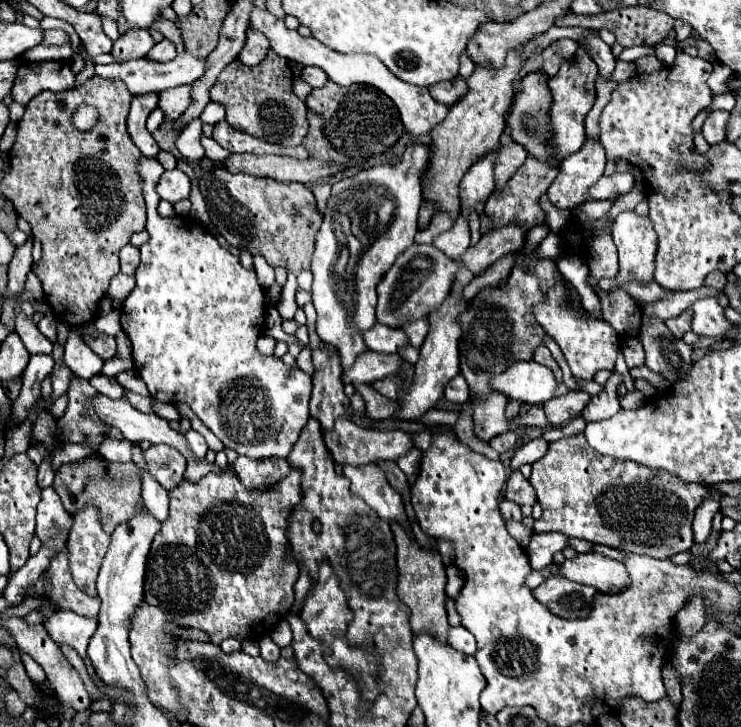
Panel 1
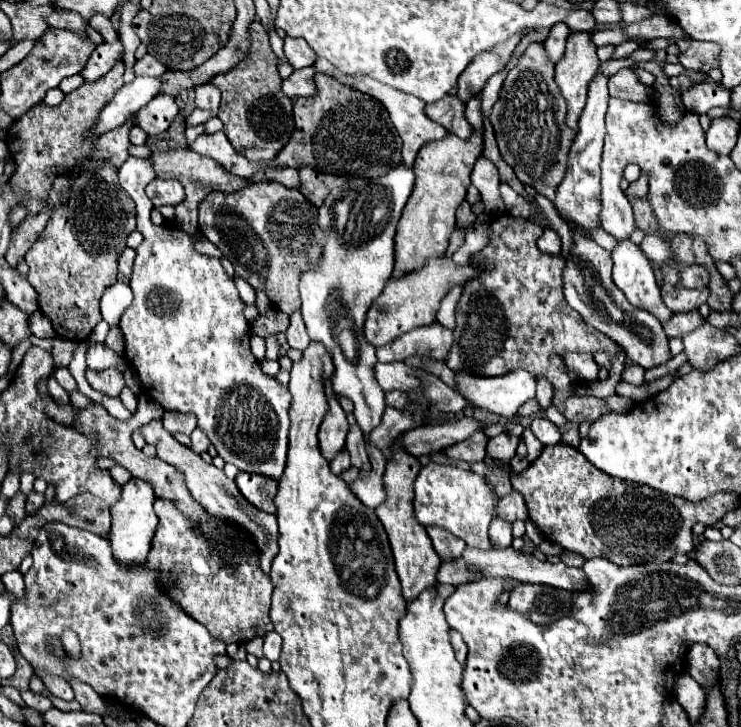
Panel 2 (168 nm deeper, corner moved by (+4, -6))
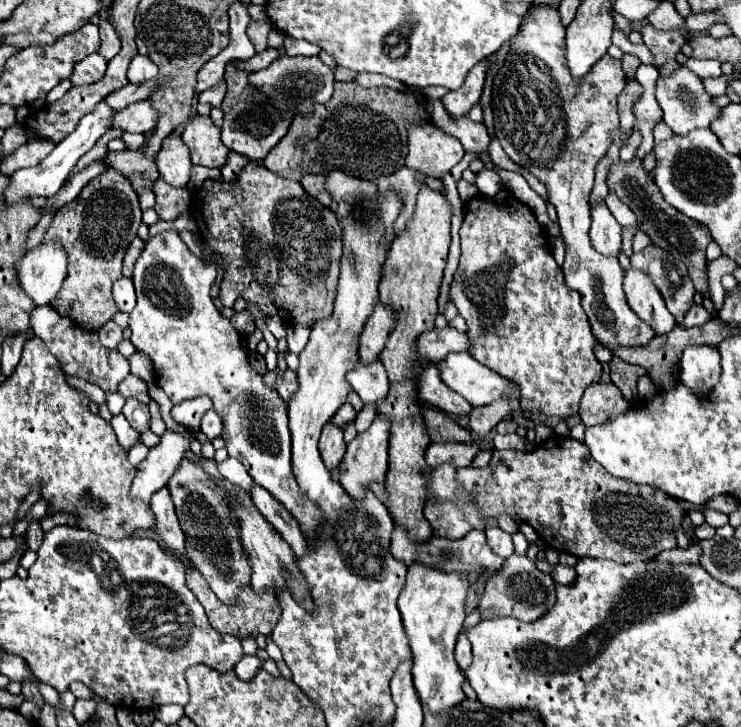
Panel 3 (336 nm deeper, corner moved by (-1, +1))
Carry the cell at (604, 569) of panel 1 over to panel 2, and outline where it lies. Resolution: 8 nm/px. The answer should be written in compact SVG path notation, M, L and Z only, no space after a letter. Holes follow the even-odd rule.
M514 547L508 549L492 549L492 551L480 551L480 549L464 549L464 555L456 561L442 561L442 567L438 571L438 583L450 583L450 585L462 585L468 581L476 581L482 577L510 577L512 581L522 583L544 583L550 587L566 589L566 591L588 591L592 585L586 577L586 573L580 567L568 567L564 563L548 563L538 561L532 553L520 553Z

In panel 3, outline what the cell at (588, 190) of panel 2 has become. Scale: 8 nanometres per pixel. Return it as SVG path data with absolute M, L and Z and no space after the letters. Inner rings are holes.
M597 202L591 208L591 246L605 256L621 254L621 226L605 206L605 202Z

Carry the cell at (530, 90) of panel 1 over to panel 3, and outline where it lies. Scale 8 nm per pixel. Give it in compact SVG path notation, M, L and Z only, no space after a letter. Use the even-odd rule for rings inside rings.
M531 4L527 10L529 18L523 18L519 24L519 32L509 40L511 48L507 52L505 64L497 72L493 80L493 114L495 114L495 134L501 140L505 154L519 166L529 168L549 192L549 202L555 206L559 214L561 234L565 238L567 254L563 264L565 282L571 290L581 294L581 306L589 318L591 332L599 344L613 350L619 346L645 346L655 332L641 324L641 320L627 308L627 300L623 296L623 268L617 258L603 256L591 248L589 226L589 194L593 190L593 176L597 162L607 154L611 146L611 136L619 126L617 116L617 96L625 88L625 72L621 68L621 60L605 54L581 80L575 80L565 62L565 26L561 22L559 10L553 10L543 4Z

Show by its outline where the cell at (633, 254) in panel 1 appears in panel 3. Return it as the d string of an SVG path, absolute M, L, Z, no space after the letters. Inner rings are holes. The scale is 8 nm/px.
M633 268L627 270L623 292L629 308L653 328L655 336L663 336L675 328L675 318L667 312L661 292L657 292L655 284L651 284L651 280L643 276L643 272L635 272Z

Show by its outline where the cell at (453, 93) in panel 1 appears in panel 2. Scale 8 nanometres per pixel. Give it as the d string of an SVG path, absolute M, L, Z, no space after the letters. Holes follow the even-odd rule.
M444 95L442 99L428 103L426 115L462 139L472 135L472 127L464 119L464 103L458 99L458 95Z

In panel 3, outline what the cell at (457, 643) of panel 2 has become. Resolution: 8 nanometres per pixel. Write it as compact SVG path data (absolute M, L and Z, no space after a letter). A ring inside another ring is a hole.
M459 636L459 640L457 640L457 646L455 646L455 662L457 662L457 666L459 666L459 670L461 672L465 672L467 668L469 668L469 664L471 664L471 644L469 644L469 640L467 640L467 636Z

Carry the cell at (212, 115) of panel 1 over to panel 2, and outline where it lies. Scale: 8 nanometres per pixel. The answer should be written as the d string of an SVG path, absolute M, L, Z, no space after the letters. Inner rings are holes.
M204 83L196 87L196 107L212 111L212 117L218 115L220 107L220 91L212 83Z

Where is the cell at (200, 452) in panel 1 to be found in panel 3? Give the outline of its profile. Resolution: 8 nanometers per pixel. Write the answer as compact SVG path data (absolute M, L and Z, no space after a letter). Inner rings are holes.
M209 410L209 412L203 416L203 420L201 420L201 432L203 432L209 440L221 436L221 432L223 432L223 420L221 420L221 416L219 416L217 412Z

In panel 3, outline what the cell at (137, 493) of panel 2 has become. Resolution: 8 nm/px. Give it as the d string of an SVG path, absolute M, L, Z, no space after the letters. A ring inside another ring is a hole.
M167 430L159 444L149 450L147 458L139 464L139 472L131 486L131 496L141 498L145 502L151 500L153 492L167 486L167 480L173 476L179 462L185 458L189 450L189 438L193 438L195 430L189 430L189 436Z

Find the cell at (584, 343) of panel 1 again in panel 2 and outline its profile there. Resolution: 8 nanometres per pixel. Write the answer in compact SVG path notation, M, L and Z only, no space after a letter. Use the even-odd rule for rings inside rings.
M566 351L564 353L564 365L566 365L568 373L572 373L574 377L578 377L586 383L598 379L600 365L594 361L592 353L570 353L570 351Z

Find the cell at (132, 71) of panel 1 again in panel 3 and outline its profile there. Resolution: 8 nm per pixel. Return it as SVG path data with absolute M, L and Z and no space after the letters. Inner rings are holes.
M99 102L97 108L95 108L95 112L87 114L87 116L79 122L79 126L75 128L75 132L71 132L67 138L63 138L63 140L55 146L55 150L53 150L45 160L41 160L41 164L37 164L37 166L33 166L33 168L17 170L17 172L11 176L11 186L9 186L7 192L5 192L5 200L11 202L11 200L21 200L21 198L25 198L25 196L35 196L35 194L41 194L41 196L45 196L45 198L47 198L47 196L53 196L53 194L63 186L63 182L67 180L67 174L73 170L73 166L77 164L77 160L79 160L89 148L93 148L95 142L107 132L107 128L109 128L109 124L111 124L113 112L115 112L115 110L107 108L105 102Z

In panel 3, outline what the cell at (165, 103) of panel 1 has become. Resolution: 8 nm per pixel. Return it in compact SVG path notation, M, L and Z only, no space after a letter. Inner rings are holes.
M139 100L139 102L135 102L123 110L117 110L113 114L109 130L117 128L123 132L149 134L155 128L155 122L157 122L157 112L149 104L149 100Z

